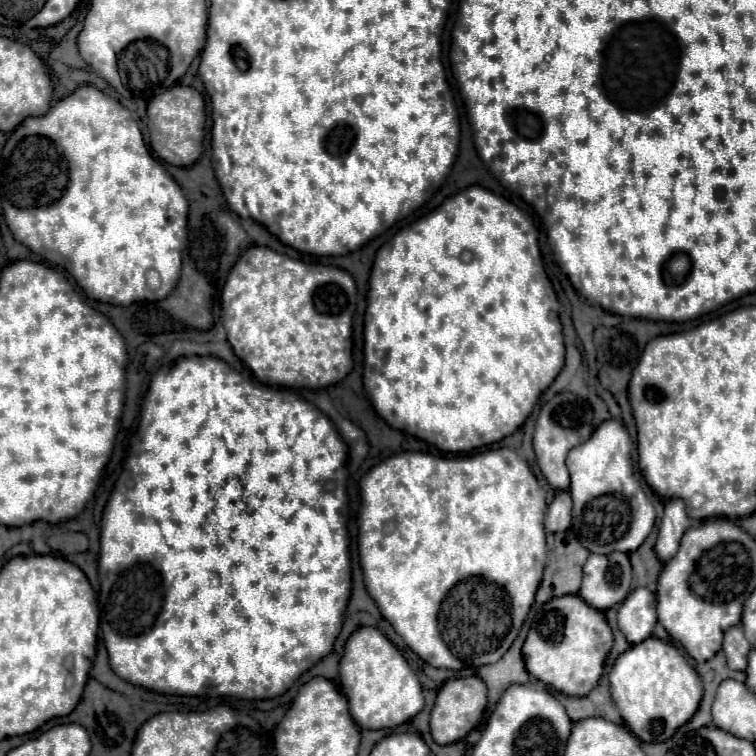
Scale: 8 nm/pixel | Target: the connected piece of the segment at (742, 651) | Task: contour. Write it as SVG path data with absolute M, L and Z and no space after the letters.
M734 625L724 633L722 651L726 655L726 661L728 661L730 669L738 669L738 671L746 669L746 655L750 651L750 643L746 641L740 625Z

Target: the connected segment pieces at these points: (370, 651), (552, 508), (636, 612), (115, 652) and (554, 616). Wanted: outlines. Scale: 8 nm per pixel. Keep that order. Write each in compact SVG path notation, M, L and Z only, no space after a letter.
M360 627L348 637L340 659L340 687L348 699L352 719L362 729L398 727L418 715L424 707L418 677L402 653L376 627Z
M560 491L554 501L548 505L548 513L544 517L544 527L550 533L566 531L570 527L570 511L572 511L572 501L568 491Z
M634 589L618 609L618 629L628 643L636 645L652 635L656 625L656 597L650 589Z
M198 355L178 359L170 371L156 372L142 403L142 419L132 443L132 473L124 473L124 477L120 477L116 491L108 499L102 513L100 533L98 603L100 629L110 655L110 667L116 675L130 681L132 685L166 695L274 699L286 693L304 671L308 671L332 651L332 643L342 629L342 617L350 599L352 575L348 557L348 531L342 515L344 493L340 493L348 451L346 443L340 439L330 419L312 403L294 397L288 391L248 381L218 357Z
M578 595L554 597L544 603L542 611L542 627L530 627L522 647L522 657L528 673L564 695L588 695L602 675L604 659L614 641L604 613L590 607Z

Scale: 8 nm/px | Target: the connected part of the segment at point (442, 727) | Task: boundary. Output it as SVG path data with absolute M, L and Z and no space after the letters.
M474 675L474 677L458 677L446 681L436 695L436 703L430 715L432 739L438 745L450 745L464 739L478 725L484 709L486 709L486 685L480 677Z

